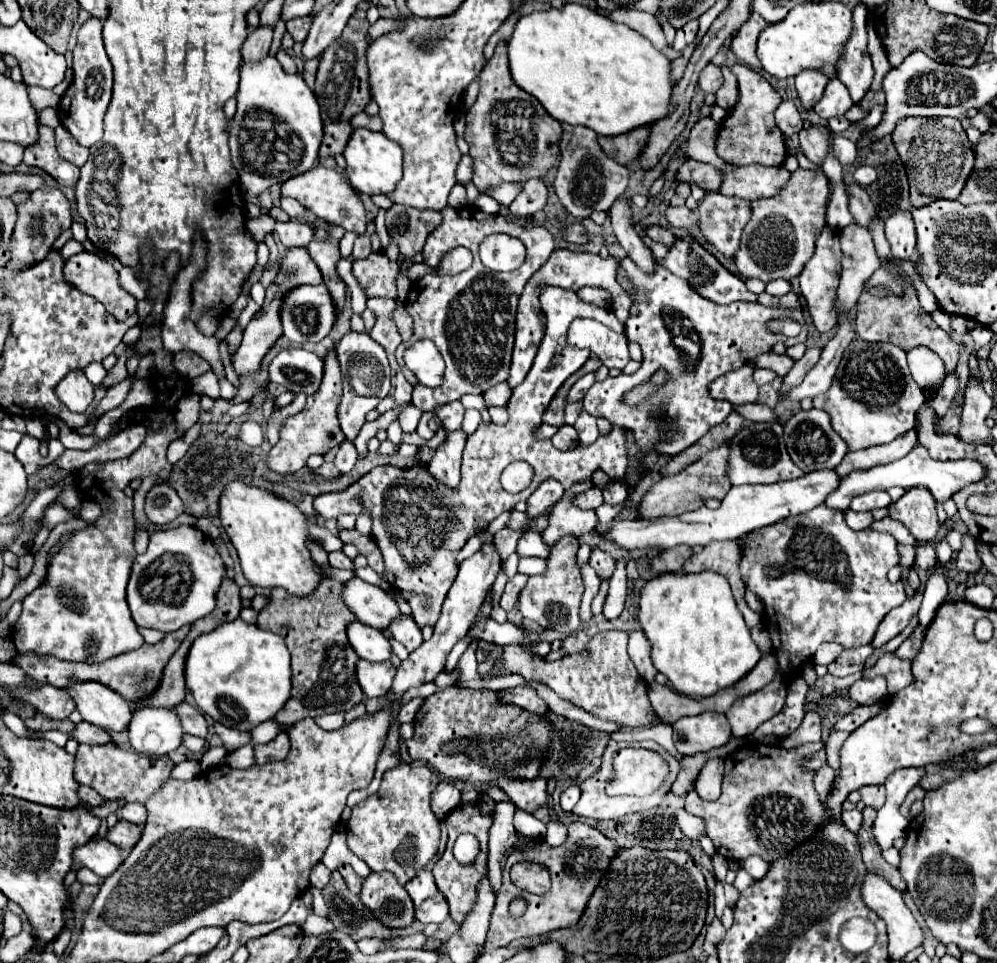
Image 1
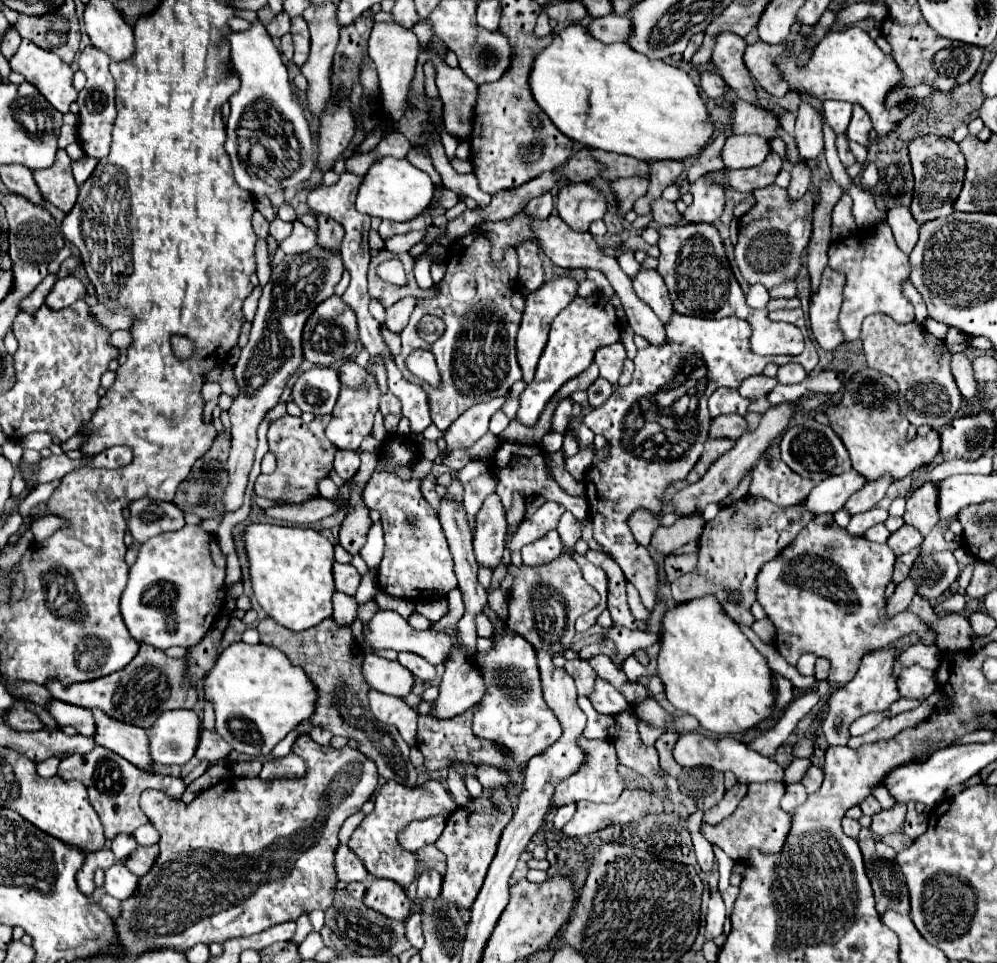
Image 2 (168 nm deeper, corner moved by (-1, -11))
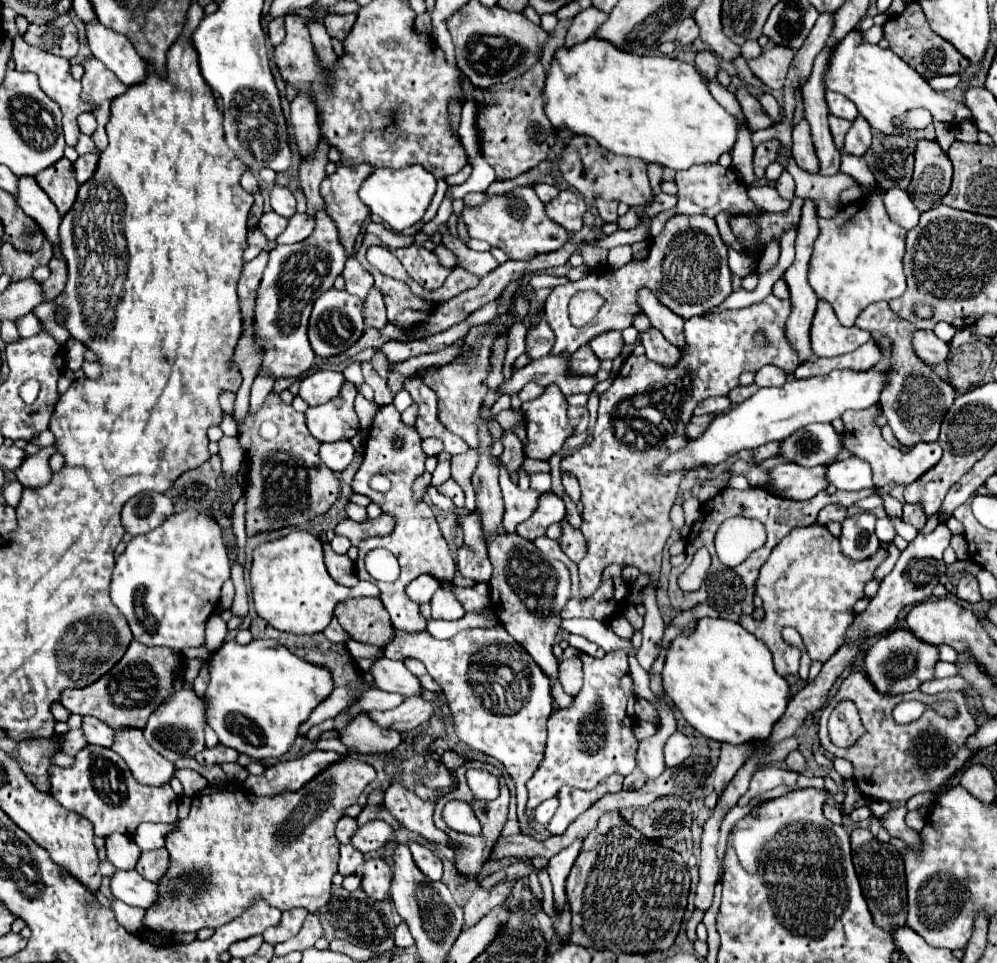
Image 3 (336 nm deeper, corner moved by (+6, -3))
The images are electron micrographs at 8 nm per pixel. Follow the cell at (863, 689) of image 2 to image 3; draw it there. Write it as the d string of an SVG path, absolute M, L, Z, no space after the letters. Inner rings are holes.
M863 669L851 671L841 681L841 685L837 687L829 705L823 709L819 725L821 725L819 735L821 735L823 749L835 757L849 759L855 765L857 787L861 789L863 795L873 797L877 801L905 801L917 793L935 791L939 785L943 785L947 781L947 777L953 771L963 769L963 765L967 765L967 761L975 755L975 753L969 753L969 749L965 749L965 737L969 737L969 733L977 731L977 721L969 713L967 699L959 691L945 691L939 695L925 695L921 691L901 693L901 695L879 693ZM841 699L851 699L857 705L861 723L867 729L867 735L863 735L855 745L851 745L847 749L841 749L841 747L835 747L833 743L829 743L829 737L825 731L827 717ZM909 699L923 701L925 705L933 705L939 701L951 701L957 707L957 715L943 717L933 707L927 707L925 713L921 715L921 719L915 719L907 725L899 725L893 719L893 709L897 703L909 701Z

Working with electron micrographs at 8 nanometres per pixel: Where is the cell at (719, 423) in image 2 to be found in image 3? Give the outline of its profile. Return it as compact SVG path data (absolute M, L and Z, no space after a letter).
M707 413L707 415L699 415L699 417L693 417L691 423L687 425L687 435L689 439L697 439L707 427L709 423L715 419L715 413Z

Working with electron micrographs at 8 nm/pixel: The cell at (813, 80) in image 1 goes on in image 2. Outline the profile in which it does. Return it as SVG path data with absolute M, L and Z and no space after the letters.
M800 103L798 119L796 119L796 131L794 131L800 157L804 161L816 159L824 149L822 139L822 123L816 109L808 103Z

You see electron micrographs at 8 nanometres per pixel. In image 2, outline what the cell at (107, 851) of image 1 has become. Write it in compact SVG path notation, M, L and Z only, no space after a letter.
M114 863L110 869L106 869L104 887L106 887L108 895L112 895L120 901L126 901L128 897L132 897L132 893L136 893L138 883L140 883L138 877L134 873L130 873L124 863Z

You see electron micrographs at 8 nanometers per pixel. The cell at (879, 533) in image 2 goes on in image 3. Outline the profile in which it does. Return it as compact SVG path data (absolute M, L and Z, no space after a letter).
M877 519L875 533L877 533L877 537L879 537L881 543L891 543L893 537L895 537L895 529L893 529L893 525L887 519Z

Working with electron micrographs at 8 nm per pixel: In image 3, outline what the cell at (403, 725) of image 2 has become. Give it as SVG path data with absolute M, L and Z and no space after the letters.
M363 711L353 719L347 733L341 733L341 741L347 747L355 747L357 753L385 753L393 751L401 743L401 733L393 729L381 729L375 725L369 713Z

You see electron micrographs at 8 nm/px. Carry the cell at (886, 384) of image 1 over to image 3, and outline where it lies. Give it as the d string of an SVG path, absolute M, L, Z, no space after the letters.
M871 405L871 407L861 409L861 411L847 411L847 413L843 413L841 415L841 421L845 425L843 447L849 449L849 453L853 453L855 457L859 457L859 459L863 459L863 461L867 461L871 465L873 483L877 487L883 487L889 481L897 481L899 485L909 485L917 477L921 477L921 473L925 473L925 469L931 469L941 459L941 447L939 447L939 443L917 443L911 449L891 447L881 437L881 429L877 427L879 413L881 413L879 405Z

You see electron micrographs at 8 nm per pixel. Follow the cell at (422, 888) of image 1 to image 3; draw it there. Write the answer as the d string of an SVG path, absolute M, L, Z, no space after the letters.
M409 843L409 849L411 849L415 865L421 869L423 875L427 875L431 881L441 879L441 875L443 875L441 859L429 847L423 847L419 843Z

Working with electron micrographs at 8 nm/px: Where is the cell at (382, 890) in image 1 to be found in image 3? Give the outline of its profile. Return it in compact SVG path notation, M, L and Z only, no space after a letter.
M367 859L363 865L363 891L375 901L383 901L389 895L393 873L383 859Z

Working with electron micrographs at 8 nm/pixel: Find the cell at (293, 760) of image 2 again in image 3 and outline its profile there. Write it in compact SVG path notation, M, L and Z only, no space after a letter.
M311 751L303 757L279 761L275 765L265 767L263 775L249 775L243 781L243 787L257 795L273 795L285 789L299 789L307 781L311 781L325 765L331 765L341 757L335 751Z

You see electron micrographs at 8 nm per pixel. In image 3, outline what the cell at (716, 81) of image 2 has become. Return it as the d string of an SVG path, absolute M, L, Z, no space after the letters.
M703 49L695 57L695 67L707 81L713 81L717 77L717 71L719 71L719 59L711 51Z

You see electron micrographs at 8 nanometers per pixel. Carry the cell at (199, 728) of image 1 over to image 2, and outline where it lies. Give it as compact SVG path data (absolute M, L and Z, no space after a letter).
M202 729L200 735L200 745L196 751L196 757L208 763L216 763L220 759L226 759L232 753L232 747L216 733L216 731L206 731Z

